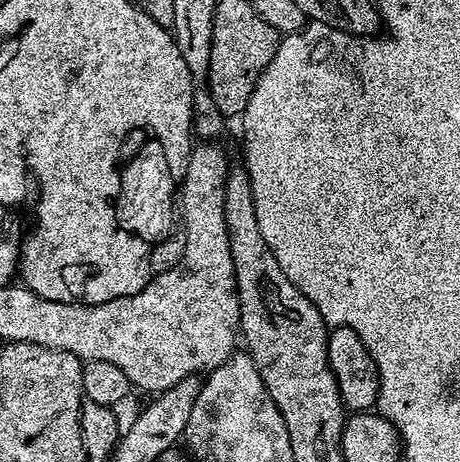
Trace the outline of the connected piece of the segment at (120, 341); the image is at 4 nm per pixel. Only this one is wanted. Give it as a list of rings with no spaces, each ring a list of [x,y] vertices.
[[[199,142],[192,147],[191,157],[187,159],[187,169],[181,177],[181,187],[177,192],[177,204],[183,207],[183,225],[181,231],[185,238],[185,254],[181,254],[181,262],[177,262],[177,266],[173,266],[169,270],[152,275],[150,279],[144,283],[140,292],[134,292],[132,296],[115,296],[108,298],[102,302],[53,302],[38,296],[36,292],[27,290],[23,296],[23,332],[21,338],[30,344],[37,346],[45,346],[46,348],[56,348],[57,350],[69,351],[74,356],[78,356],[80,360],[86,362],[96,360],[97,362],[113,362],[113,366],[118,366],[120,370],[125,370],[125,377],[129,378],[129,382],[136,389],[140,388],[143,392],[151,392],[150,394],[158,394],[169,390],[173,386],[177,386],[182,379],[190,376],[199,376],[203,372],[211,372],[214,368],[219,368],[228,363],[231,353],[236,351],[236,336],[239,332],[239,295],[235,289],[235,271],[233,270],[233,254],[229,250],[229,230],[225,226],[225,182],[229,171],[229,163],[227,164],[227,156],[218,148],[215,142]]]

